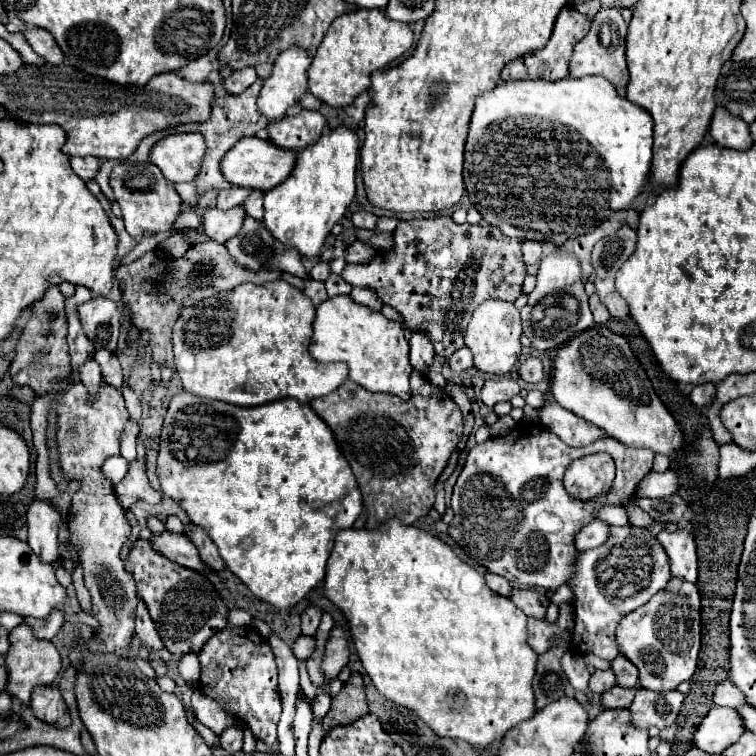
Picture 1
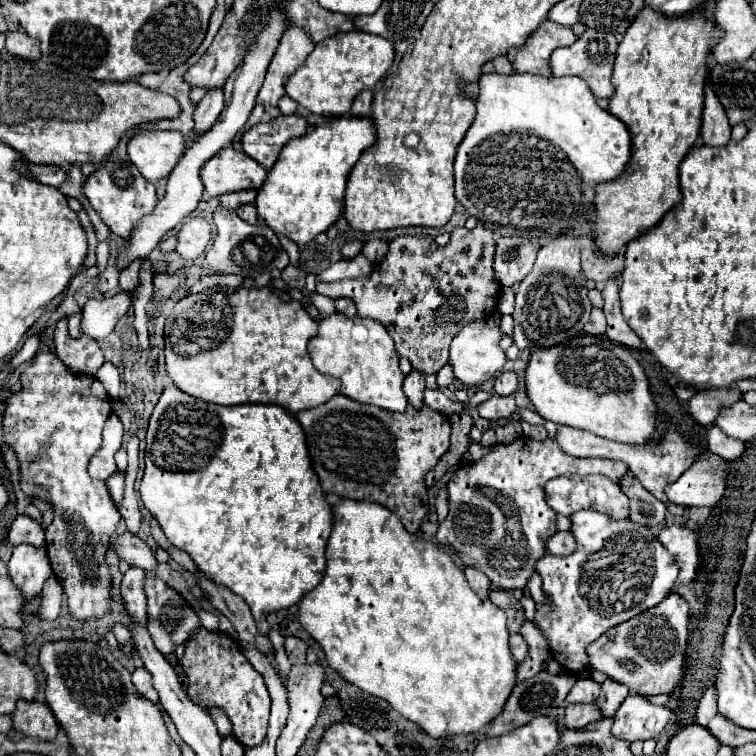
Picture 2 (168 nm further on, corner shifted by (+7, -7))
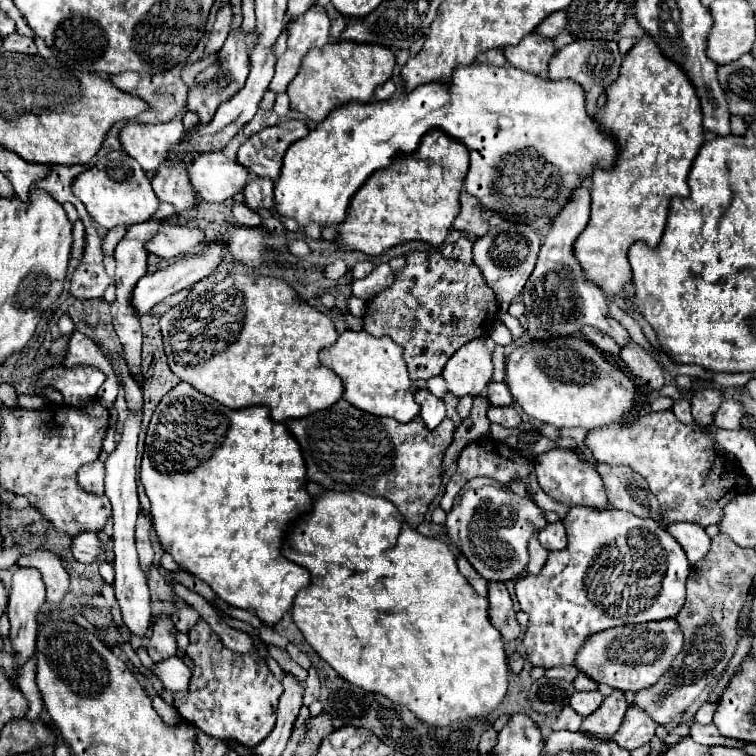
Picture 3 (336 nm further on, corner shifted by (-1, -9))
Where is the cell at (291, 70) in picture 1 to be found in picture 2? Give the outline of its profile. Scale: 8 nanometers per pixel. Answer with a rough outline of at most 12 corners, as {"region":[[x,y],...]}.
{"region":[[289,27],[267,69],[261,103],[277,105],[315,43]]}

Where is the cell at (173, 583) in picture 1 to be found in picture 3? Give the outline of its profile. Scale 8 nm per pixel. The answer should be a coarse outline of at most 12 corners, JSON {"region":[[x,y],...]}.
{"region":[[167,613],[157,615],[147,645],[151,659],[177,653],[177,629]]}

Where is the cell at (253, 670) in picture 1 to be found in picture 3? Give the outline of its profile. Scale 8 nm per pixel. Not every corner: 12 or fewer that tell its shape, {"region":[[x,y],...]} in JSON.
{"region":[[203,619],[189,631],[187,723],[257,747],[283,685],[263,657],[229,651]]}

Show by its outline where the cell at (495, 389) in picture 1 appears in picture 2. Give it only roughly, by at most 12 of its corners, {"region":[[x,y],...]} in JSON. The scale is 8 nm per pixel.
{"region":[[491,395],[479,405],[483,419],[511,417],[515,399]]}

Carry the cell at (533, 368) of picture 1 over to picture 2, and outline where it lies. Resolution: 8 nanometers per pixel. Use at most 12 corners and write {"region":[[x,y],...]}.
{"region":[[501,373],[493,381],[497,395],[511,395],[517,389],[515,373]]}

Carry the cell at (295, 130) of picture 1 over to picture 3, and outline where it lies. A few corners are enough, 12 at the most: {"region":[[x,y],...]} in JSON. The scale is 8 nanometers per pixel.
{"region":[[285,119],[251,135],[237,153],[253,175],[277,179],[287,147],[309,133]]}

